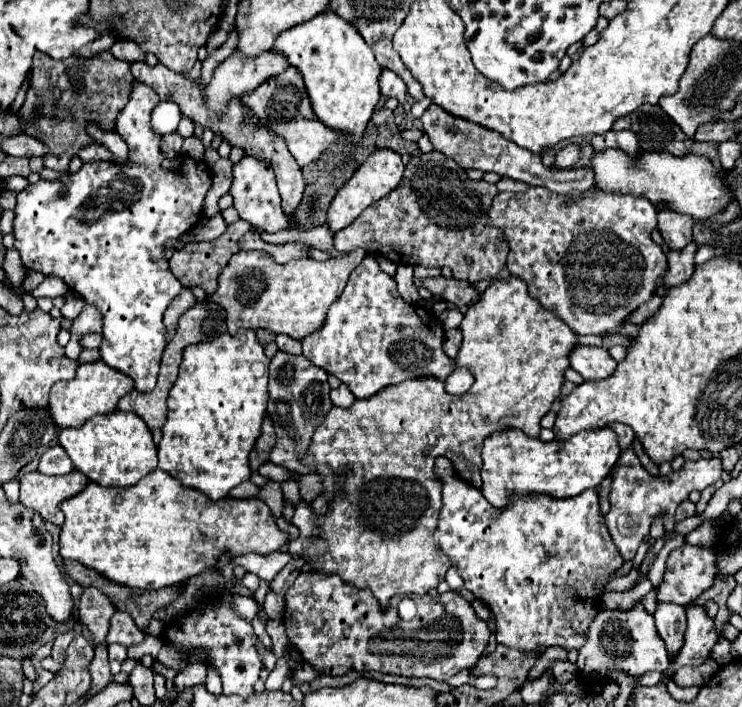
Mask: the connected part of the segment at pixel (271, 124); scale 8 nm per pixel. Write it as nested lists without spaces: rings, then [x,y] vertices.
[[[288,67],[288,71],[284,71],[282,75],[262,83],[262,87],[254,89],[250,95],[246,95],[246,99],[242,99],[242,105],[248,107],[268,131],[274,131],[274,135],[284,139],[288,151],[300,167],[306,167],[310,161],[318,159],[328,145],[336,143],[342,137],[336,131],[322,127],[322,123],[314,119],[314,111],[310,111],[310,101],[302,83],[302,75],[298,75],[294,67]]]

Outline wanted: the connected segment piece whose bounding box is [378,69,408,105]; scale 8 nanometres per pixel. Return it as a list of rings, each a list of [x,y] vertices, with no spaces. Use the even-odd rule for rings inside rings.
[[[382,69],[378,83],[380,83],[380,93],[382,93],[382,95],[386,95],[386,97],[396,97],[396,99],[400,101],[400,105],[406,101],[406,95],[408,95],[408,93],[406,93],[406,85],[402,83],[402,79],[398,79],[398,75]]]

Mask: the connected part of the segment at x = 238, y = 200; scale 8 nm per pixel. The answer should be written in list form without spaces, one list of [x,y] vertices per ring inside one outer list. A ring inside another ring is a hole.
[[[244,157],[242,161],[238,161],[234,165],[234,179],[232,179],[230,195],[234,197],[234,209],[238,211],[240,219],[246,219],[256,229],[276,233],[276,231],[288,229],[292,223],[292,219],[282,213],[278,187],[274,183],[274,173],[264,161],[258,161],[254,157]]]

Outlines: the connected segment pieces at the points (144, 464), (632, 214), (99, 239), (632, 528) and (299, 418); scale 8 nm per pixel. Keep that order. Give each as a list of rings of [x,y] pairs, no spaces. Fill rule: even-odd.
[[[118,409],[110,415],[88,419],[84,427],[64,429],[58,437],[74,467],[102,487],[132,487],[158,465],[156,445],[146,423],[138,415],[122,413]]]
[[[530,187],[522,195],[498,193],[488,219],[504,229],[510,243],[508,271],[524,279],[530,295],[546,309],[556,311],[556,315],[580,335],[608,337],[620,333],[628,315],[654,295],[654,289],[668,267],[664,251],[650,239],[650,233],[656,229],[656,209],[650,207],[646,199],[592,189],[586,199],[566,205],[562,203],[562,195],[552,193],[546,187]]]
[[[132,81],[132,93],[130,93],[130,101],[128,105],[118,114],[115,129],[122,136],[128,149],[130,149],[130,163],[122,163],[122,167],[118,167],[115,164],[108,164],[104,161],[94,161],[84,163],[78,173],[68,173],[64,175],[62,181],[52,181],[48,183],[46,179],[40,179],[36,185],[28,185],[28,189],[24,189],[22,193],[18,193],[18,203],[16,203],[16,209],[14,209],[14,249],[20,253],[20,259],[22,259],[22,265],[30,271],[38,271],[46,277],[54,275],[54,277],[60,277],[68,287],[70,291],[76,291],[78,295],[82,295],[84,301],[96,305],[102,315],[104,315],[104,331],[102,331],[102,343],[100,343],[100,357],[102,361],[128,375],[132,381],[134,381],[134,389],[140,391],[140,393],[148,393],[150,389],[154,389],[156,385],[156,379],[158,379],[158,367],[160,367],[160,359],[162,359],[162,353],[164,353],[164,347],[166,347],[166,327],[162,323],[162,315],[166,311],[166,307],[172,303],[172,299],[178,295],[178,291],[182,291],[182,285],[174,279],[174,275],[170,275],[170,267],[168,267],[168,261],[162,257],[162,251],[164,251],[164,241],[166,239],[176,239],[178,235],[182,233],[188,233],[192,231],[200,217],[202,217],[202,203],[204,203],[204,197],[210,189],[210,171],[208,167],[204,165],[204,161],[194,161],[190,159],[188,155],[180,155],[178,159],[166,159],[160,151],[160,135],[152,129],[150,125],[150,113],[152,108],[158,105],[160,102],[159,96],[155,91],[152,91],[150,87],[146,87],[144,83],[140,81]],[[58,187],[66,187],[64,193],[58,191]]]
[[[630,447],[628,451],[624,451],[614,467],[612,489],[610,489],[610,511],[606,515],[608,531],[614,539],[620,555],[624,559],[634,559],[638,545],[644,541],[644,537],[648,537],[650,525],[652,525],[654,517],[658,517],[660,513],[664,513],[664,527],[668,531],[674,529],[676,507],[684,499],[688,499],[690,491],[694,491],[694,489],[702,491],[708,485],[714,485],[722,473],[724,471],[722,471],[720,459],[712,457],[712,459],[700,459],[700,461],[688,461],[688,463],[684,463],[684,467],[678,473],[670,473],[666,477],[650,477],[648,471],[640,465],[640,459],[636,457],[634,449]]]
[[[278,351],[270,361],[270,401],[268,415],[276,429],[276,445],[270,455],[274,465],[282,465],[288,471],[306,475],[314,473],[314,467],[302,465],[308,455],[308,447],[314,435],[314,429],[324,421],[328,411],[334,407],[330,401],[330,385],[328,375],[320,367],[314,367],[304,355],[290,355]]]

